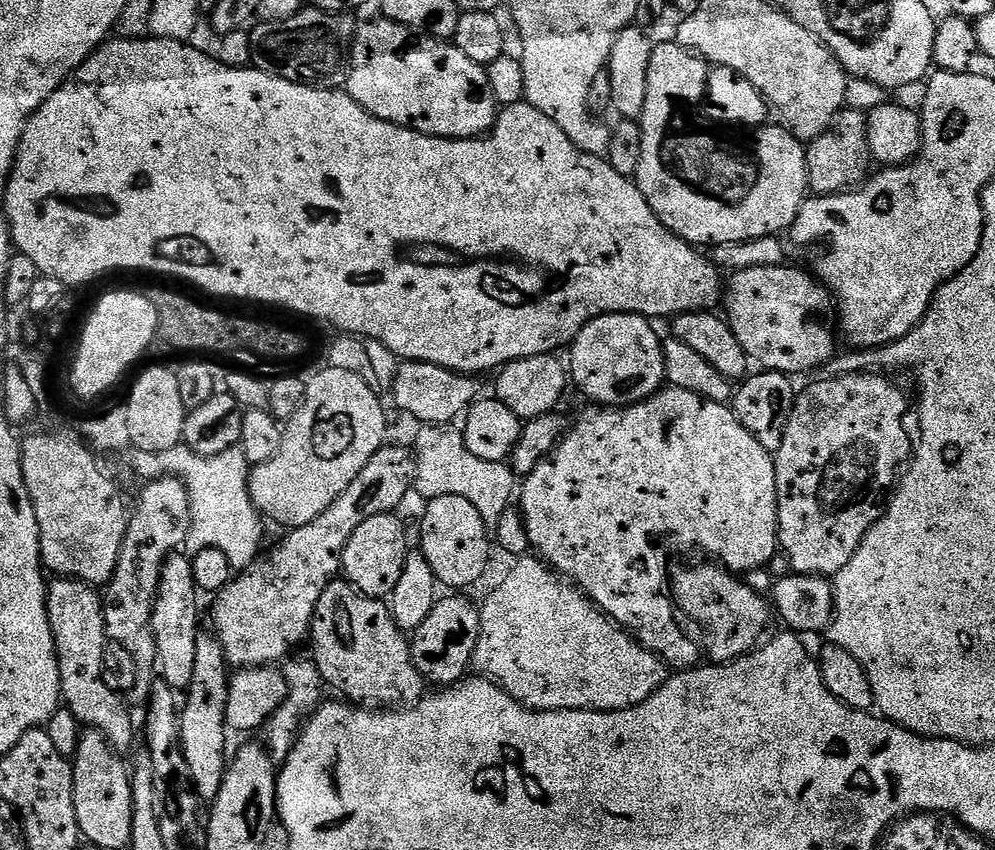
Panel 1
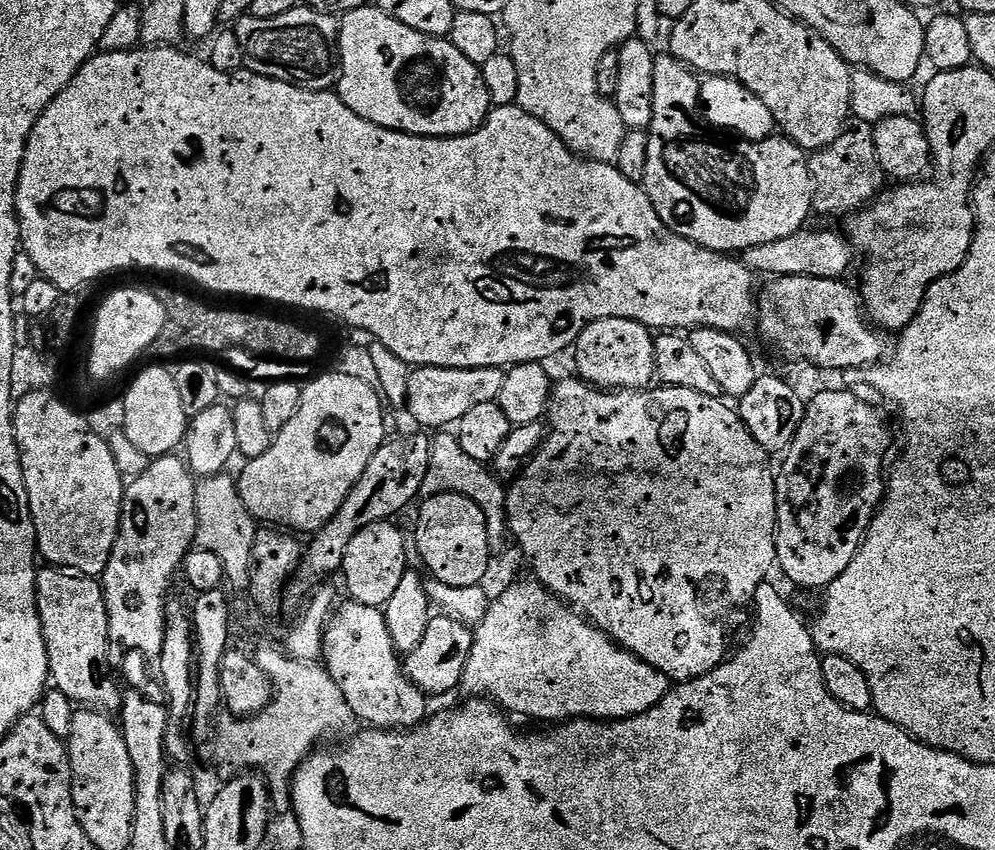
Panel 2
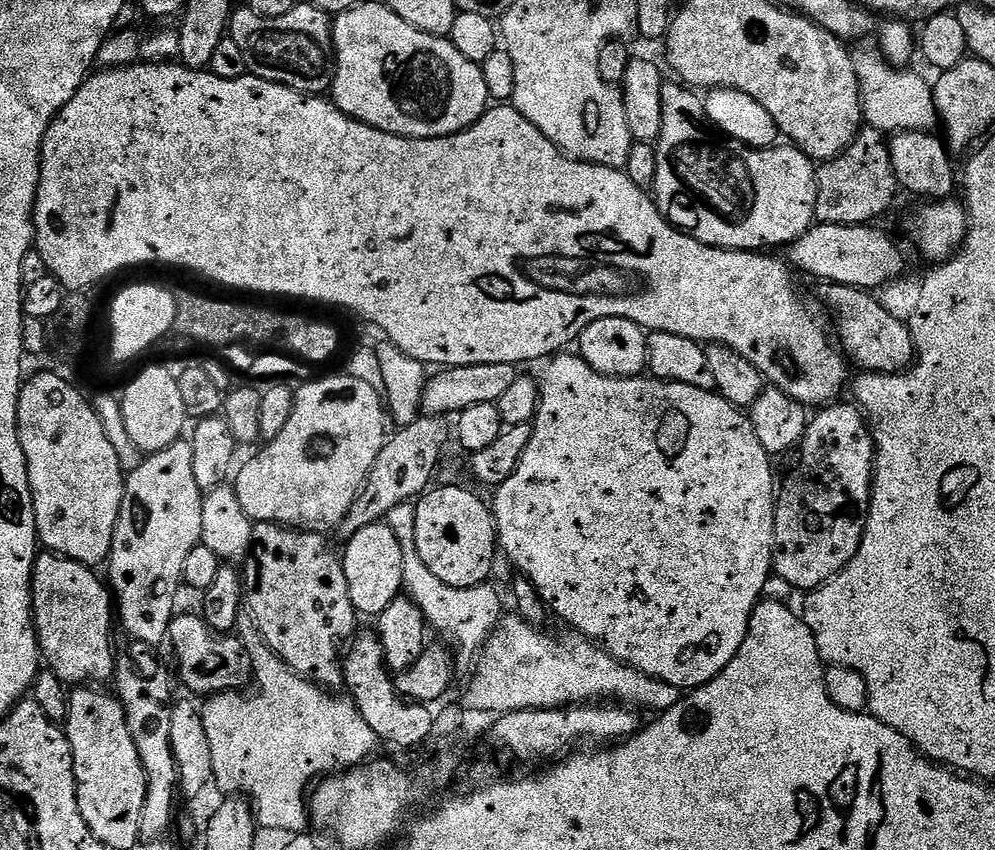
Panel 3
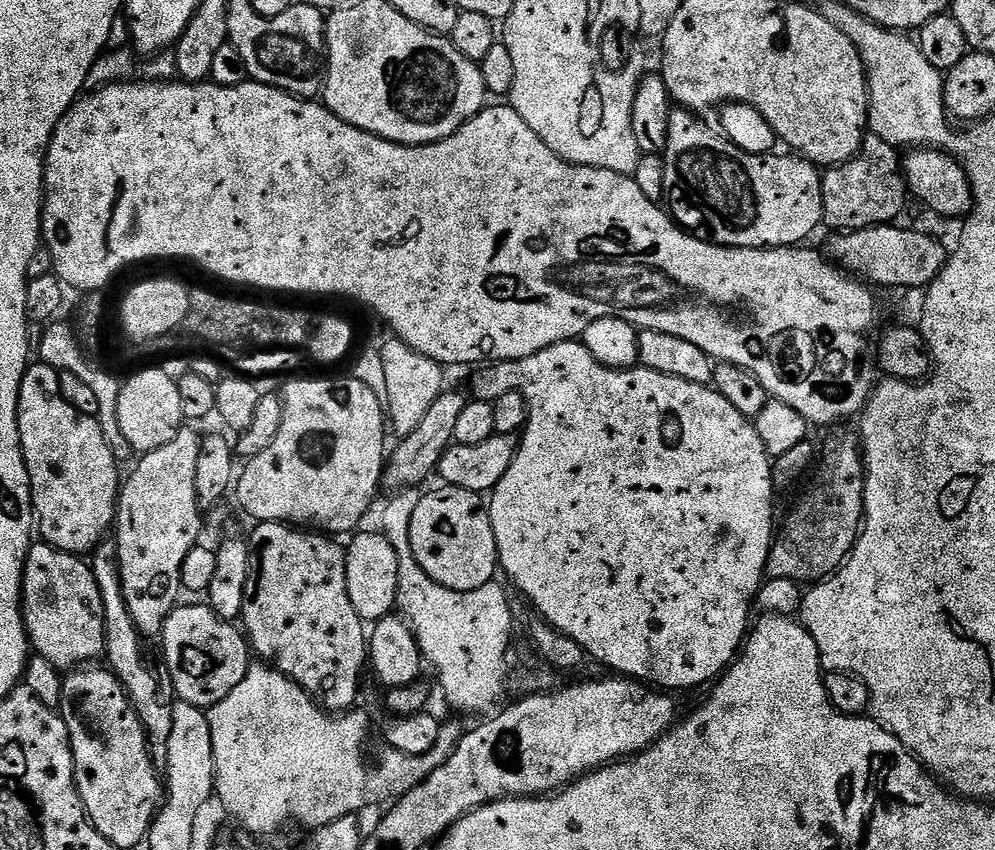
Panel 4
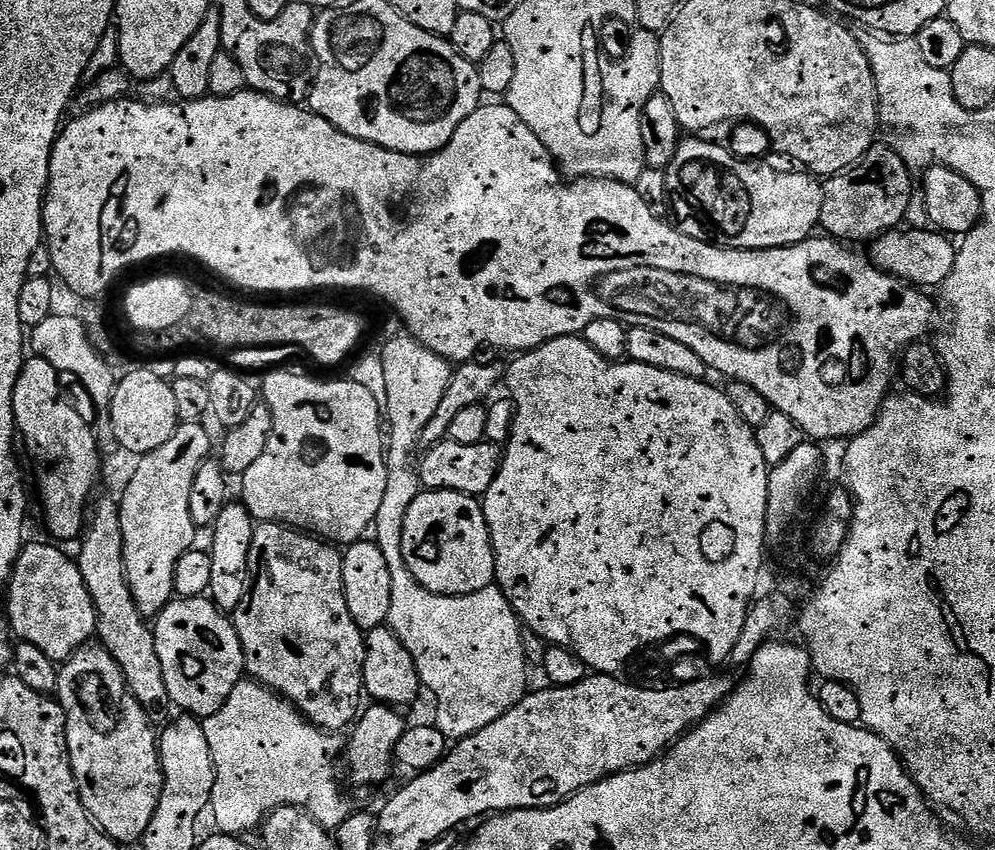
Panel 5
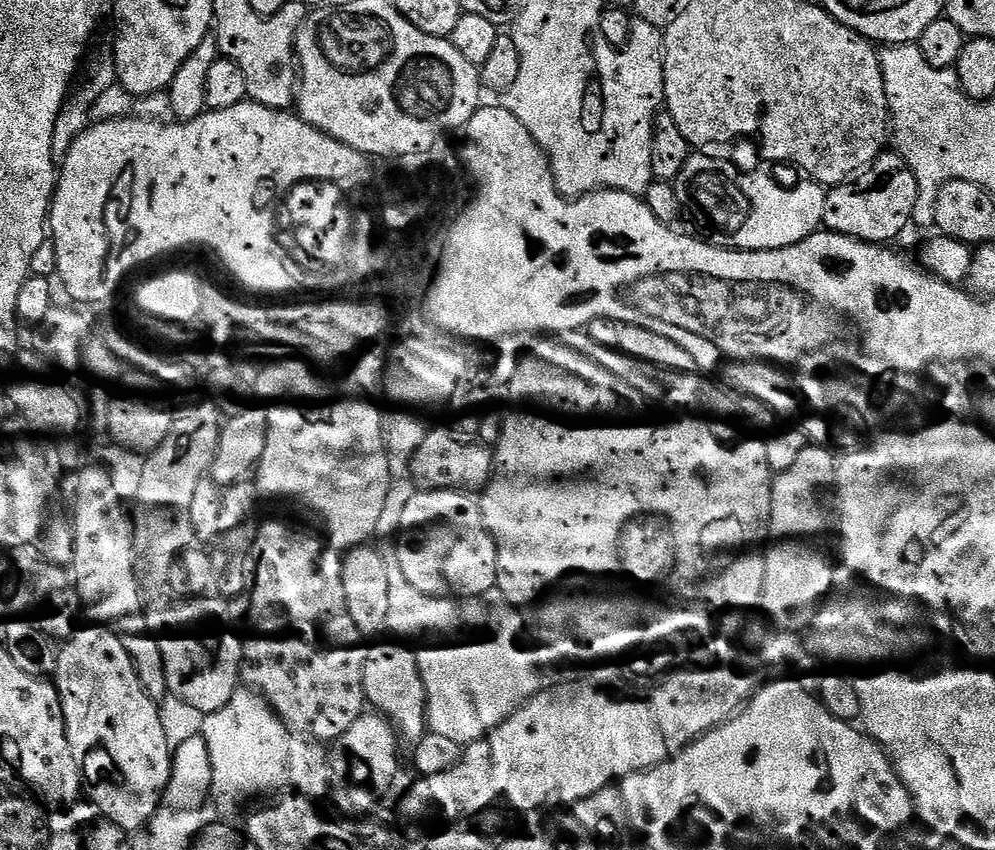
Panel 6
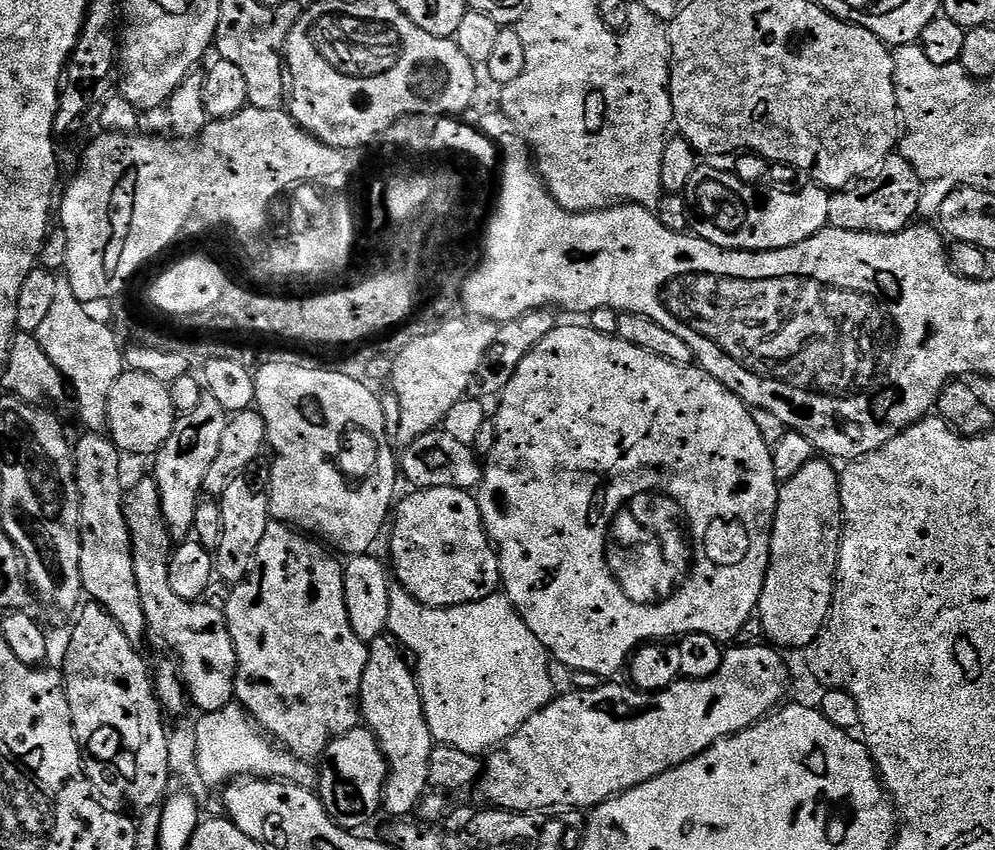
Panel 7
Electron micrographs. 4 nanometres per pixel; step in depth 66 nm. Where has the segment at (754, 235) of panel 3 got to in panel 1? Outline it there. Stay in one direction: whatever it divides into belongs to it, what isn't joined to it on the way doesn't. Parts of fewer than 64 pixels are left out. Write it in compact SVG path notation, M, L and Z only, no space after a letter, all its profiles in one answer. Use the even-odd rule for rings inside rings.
M657 43L653 47L652 57L650 58L650 70L646 74L646 106L642 106L642 114L638 121L641 132L641 156L638 158L637 170L634 175L638 190L642 190L646 202L650 202L650 210L654 210L654 214L658 214L658 218L662 223L675 236L680 236L687 244L693 246L701 246L700 244L715 246L725 244L726 242L746 242L754 238L783 233L783 228L784 231L791 229L792 224L796 221L798 210L804 205L804 201L810 192L806 158L804 157L805 145L783 126L777 126L777 128L759 126L753 127L751 130L733 130L731 127L717 126L715 123L711 123L704 118L698 118L697 109L701 107L701 100L704 99L709 71L710 65L703 56L684 48L678 43Z

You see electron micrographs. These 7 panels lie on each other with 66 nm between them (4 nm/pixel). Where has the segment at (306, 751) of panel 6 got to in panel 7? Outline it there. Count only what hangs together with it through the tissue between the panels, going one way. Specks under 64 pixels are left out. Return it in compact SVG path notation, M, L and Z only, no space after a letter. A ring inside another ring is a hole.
M233 702L217 712L205 712L199 718L200 722L194 726L197 734L197 770L204 784L224 786L241 778L289 782L308 782L311 776L313 779L314 768L308 765L311 763L269 739L247 707Z

